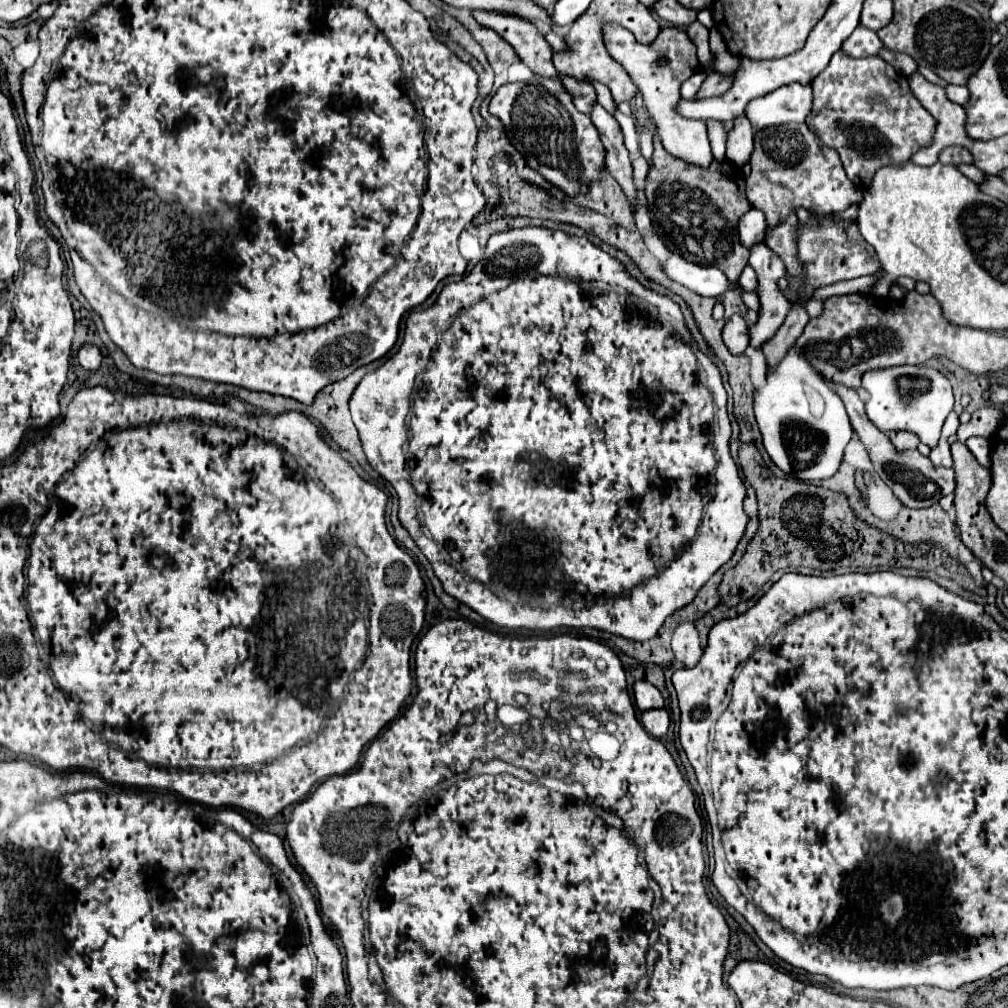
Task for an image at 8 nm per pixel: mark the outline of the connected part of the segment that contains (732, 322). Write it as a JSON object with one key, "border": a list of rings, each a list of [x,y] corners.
{"border":[[[733,314],[723,328],[723,342],[731,350],[731,354],[743,354],[749,346],[749,326],[741,314]]]}

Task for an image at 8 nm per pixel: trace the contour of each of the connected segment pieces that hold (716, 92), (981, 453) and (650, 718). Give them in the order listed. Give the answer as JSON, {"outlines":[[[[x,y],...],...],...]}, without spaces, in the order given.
{"outlines":[[[[711,72],[707,76],[707,80],[703,82],[697,98],[701,100],[701,98],[707,98],[707,96],[721,96],[731,88],[731,84],[733,84],[731,74],[715,74],[715,72]]],[[[969,438],[967,442],[967,448],[973,452],[973,456],[977,458],[977,462],[985,468],[991,466],[991,460],[989,460],[989,442],[983,440],[983,438]]],[[[653,708],[653,710],[645,710],[641,712],[641,722],[645,726],[645,730],[655,736],[661,738],[667,734],[669,728],[669,714],[665,708]]]]}

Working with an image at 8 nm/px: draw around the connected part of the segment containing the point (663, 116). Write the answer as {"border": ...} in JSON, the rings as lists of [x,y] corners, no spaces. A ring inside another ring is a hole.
{"border":[[[607,22],[603,26],[603,40],[607,46],[607,52],[629,72],[631,80],[635,82],[637,90],[643,96],[645,108],[649,110],[651,118],[657,122],[657,134],[665,146],[665,150],[681,160],[687,160],[697,166],[709,166],[713,160],[709,138],[707,138],[707,126],[703,120],[689,120],[677,114],[677,106],[681,100],[679,88],[681,84],[699,70],[699,62],[695,56],[695,44],[687,36],[683,28],[663,28],[661,34],[653,44],[641,44],[635,40],[633,32],[625,30],[623,26]],[[659,60],[665,60],[665,64],[659,64]]]}

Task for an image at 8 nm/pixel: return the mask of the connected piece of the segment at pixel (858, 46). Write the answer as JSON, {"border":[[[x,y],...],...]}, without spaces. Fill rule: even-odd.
{"border":[[[859,26],[845,42],[843,42],[843,52],[849,54],[849,56],[855,56],[855,58],[865,58],[865,56],[873,56],[877,54],[879,50],[883,48],[879,36],[865,28],[865,26]]]}

